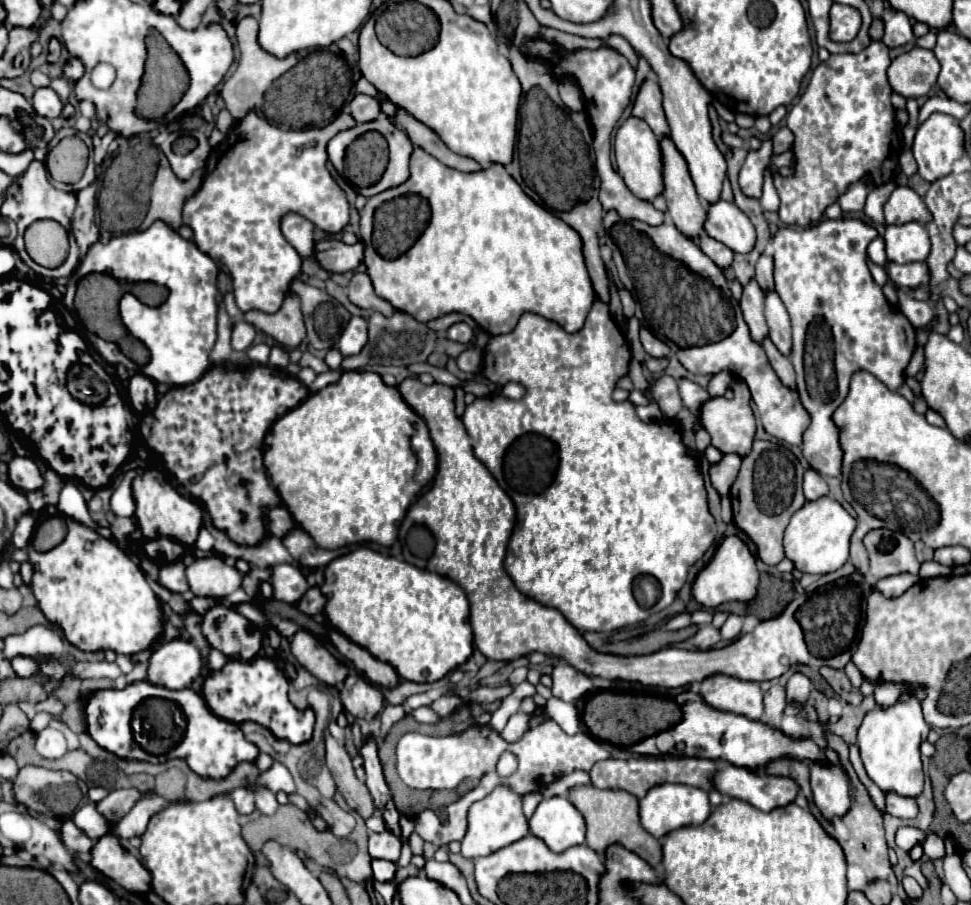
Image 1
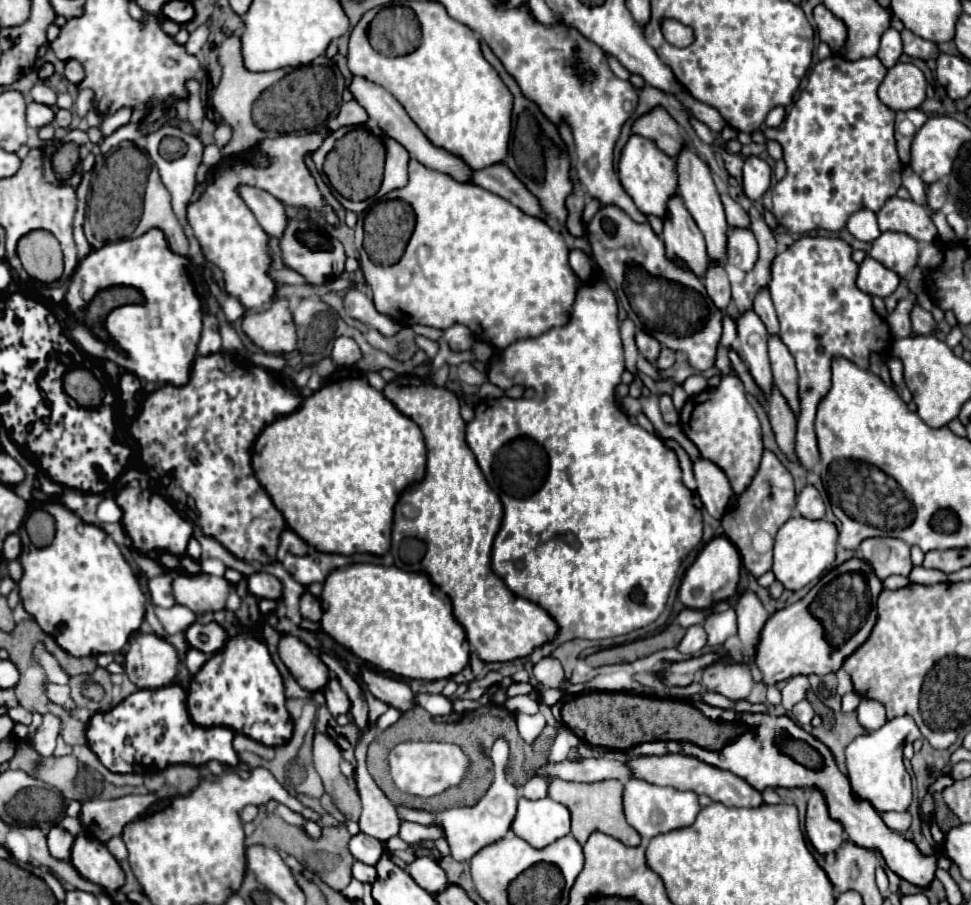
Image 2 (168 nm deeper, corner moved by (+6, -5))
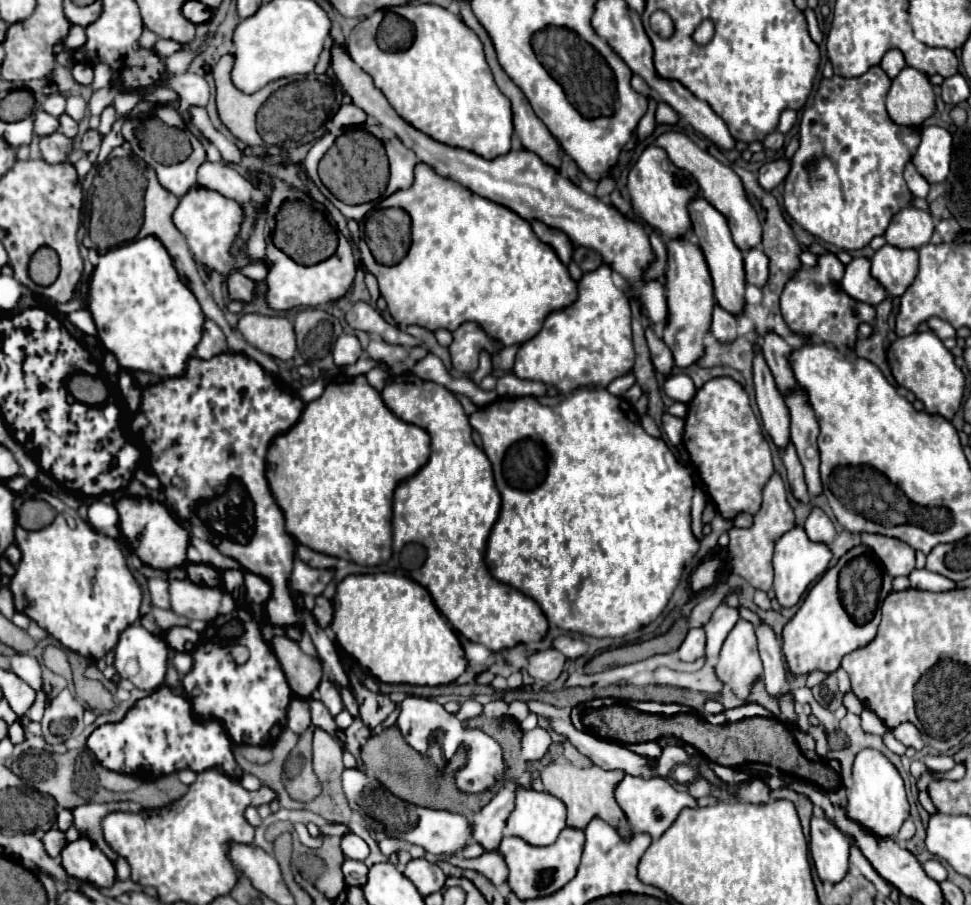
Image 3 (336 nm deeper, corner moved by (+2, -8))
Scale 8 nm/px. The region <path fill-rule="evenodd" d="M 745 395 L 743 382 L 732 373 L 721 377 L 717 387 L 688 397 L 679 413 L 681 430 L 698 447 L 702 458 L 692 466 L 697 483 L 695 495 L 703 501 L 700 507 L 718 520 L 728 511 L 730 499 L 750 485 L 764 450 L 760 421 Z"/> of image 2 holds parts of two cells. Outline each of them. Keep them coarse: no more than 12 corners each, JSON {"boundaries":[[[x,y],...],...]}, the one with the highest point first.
{"boundaries":[[[737,374],[688,397],[678,421],[735,497],[764,450]],[[713,461],[693,462],[700,507],[722,519],[735,497],[725,471]]]}

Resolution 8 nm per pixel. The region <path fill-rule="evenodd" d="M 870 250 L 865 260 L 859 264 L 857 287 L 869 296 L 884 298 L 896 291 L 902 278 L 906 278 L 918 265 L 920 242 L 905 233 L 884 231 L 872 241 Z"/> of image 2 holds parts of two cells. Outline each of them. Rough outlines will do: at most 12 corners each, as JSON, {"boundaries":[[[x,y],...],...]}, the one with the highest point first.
{"boundaries":[[[884,231],[868,256],[906,278],[918,265],[920,242]],[[871,256],[859,264],[857,287],[888,297],[902,278]]]}

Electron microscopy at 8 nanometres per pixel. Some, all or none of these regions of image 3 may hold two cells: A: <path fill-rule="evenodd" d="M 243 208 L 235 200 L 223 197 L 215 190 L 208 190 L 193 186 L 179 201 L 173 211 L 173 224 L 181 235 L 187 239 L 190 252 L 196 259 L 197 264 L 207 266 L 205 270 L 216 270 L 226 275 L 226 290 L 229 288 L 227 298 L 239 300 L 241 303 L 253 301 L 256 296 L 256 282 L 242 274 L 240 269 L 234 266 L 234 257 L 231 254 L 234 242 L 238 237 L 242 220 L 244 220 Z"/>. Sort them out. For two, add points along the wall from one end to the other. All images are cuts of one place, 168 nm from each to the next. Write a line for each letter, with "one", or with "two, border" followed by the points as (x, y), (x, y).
A: one

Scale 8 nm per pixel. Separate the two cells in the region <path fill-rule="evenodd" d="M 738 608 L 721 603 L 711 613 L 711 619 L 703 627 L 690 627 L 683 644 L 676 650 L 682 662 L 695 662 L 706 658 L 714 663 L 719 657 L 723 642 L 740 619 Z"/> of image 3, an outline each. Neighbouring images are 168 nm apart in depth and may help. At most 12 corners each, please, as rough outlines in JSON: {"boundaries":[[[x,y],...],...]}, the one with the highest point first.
{"boundaries":[[[721,603],[704,624],[705,658],[714,663],[740,619],[738,608]],[[690,627],[676,650],[682,662],[705,657],[706,634]]]}

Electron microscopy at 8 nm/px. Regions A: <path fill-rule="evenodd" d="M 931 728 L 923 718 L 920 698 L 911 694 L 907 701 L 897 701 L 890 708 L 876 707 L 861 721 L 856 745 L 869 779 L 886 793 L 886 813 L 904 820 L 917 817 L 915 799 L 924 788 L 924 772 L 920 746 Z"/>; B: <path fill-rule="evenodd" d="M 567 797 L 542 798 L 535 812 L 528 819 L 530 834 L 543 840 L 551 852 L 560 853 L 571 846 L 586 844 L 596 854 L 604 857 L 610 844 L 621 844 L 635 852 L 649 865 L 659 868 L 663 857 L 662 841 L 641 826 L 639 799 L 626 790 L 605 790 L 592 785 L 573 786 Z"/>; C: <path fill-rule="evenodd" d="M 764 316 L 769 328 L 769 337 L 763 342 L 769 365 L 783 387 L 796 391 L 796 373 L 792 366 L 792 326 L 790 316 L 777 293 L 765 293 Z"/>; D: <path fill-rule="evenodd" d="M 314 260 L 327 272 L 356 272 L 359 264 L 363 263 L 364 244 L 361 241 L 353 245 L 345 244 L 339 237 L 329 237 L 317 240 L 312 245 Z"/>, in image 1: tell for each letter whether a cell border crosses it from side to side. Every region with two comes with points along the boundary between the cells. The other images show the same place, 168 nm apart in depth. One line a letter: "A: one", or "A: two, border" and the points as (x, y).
A: two, border (886, 793), (894, 792), (914, 799)
B: two, border (567, 797), (584, 820), (584, 843)
C: two, border (769, 337), (774, 347), (781, 354), (789, 357)
D: one

